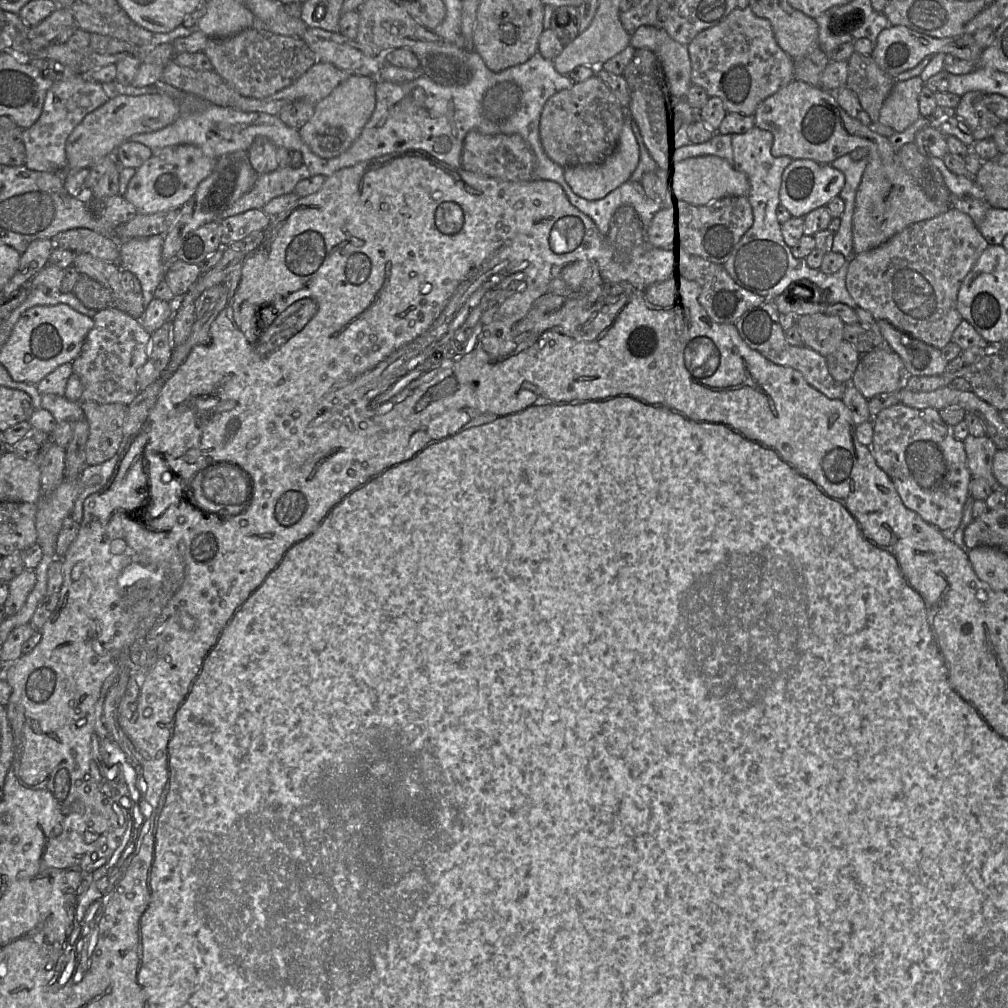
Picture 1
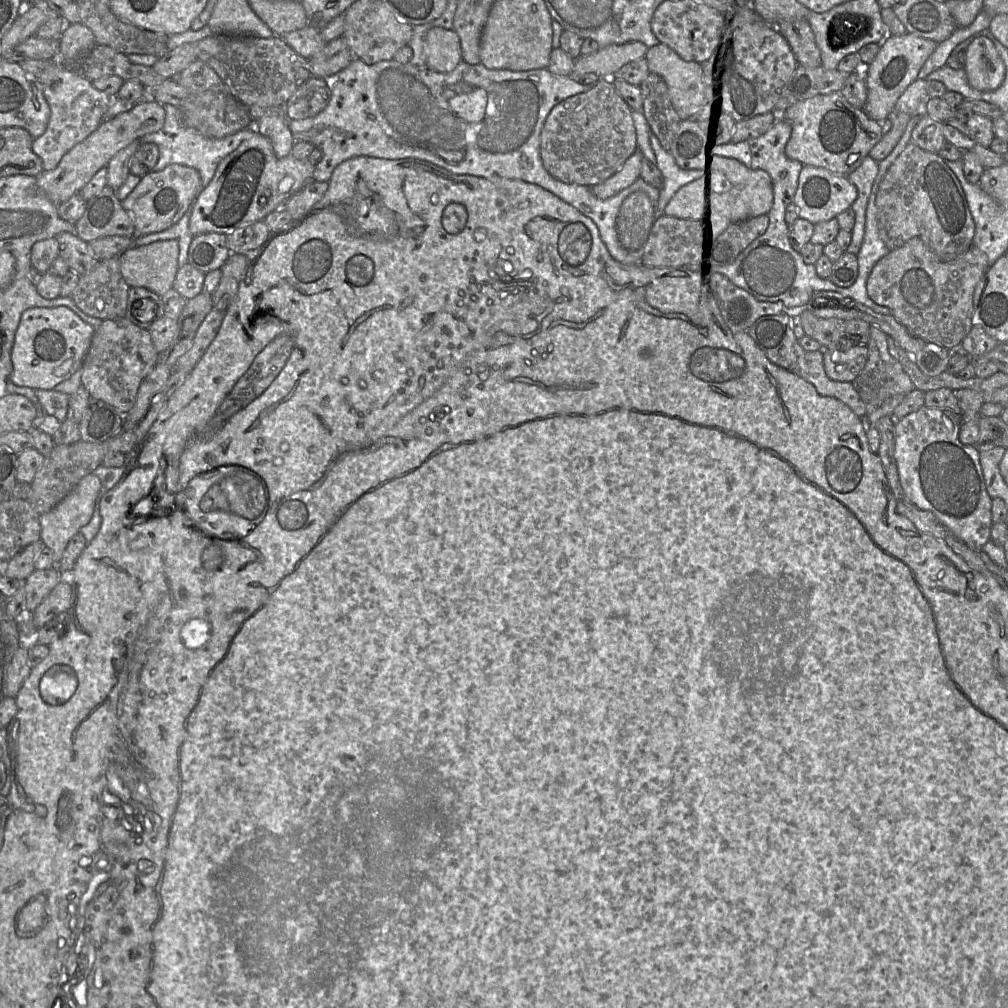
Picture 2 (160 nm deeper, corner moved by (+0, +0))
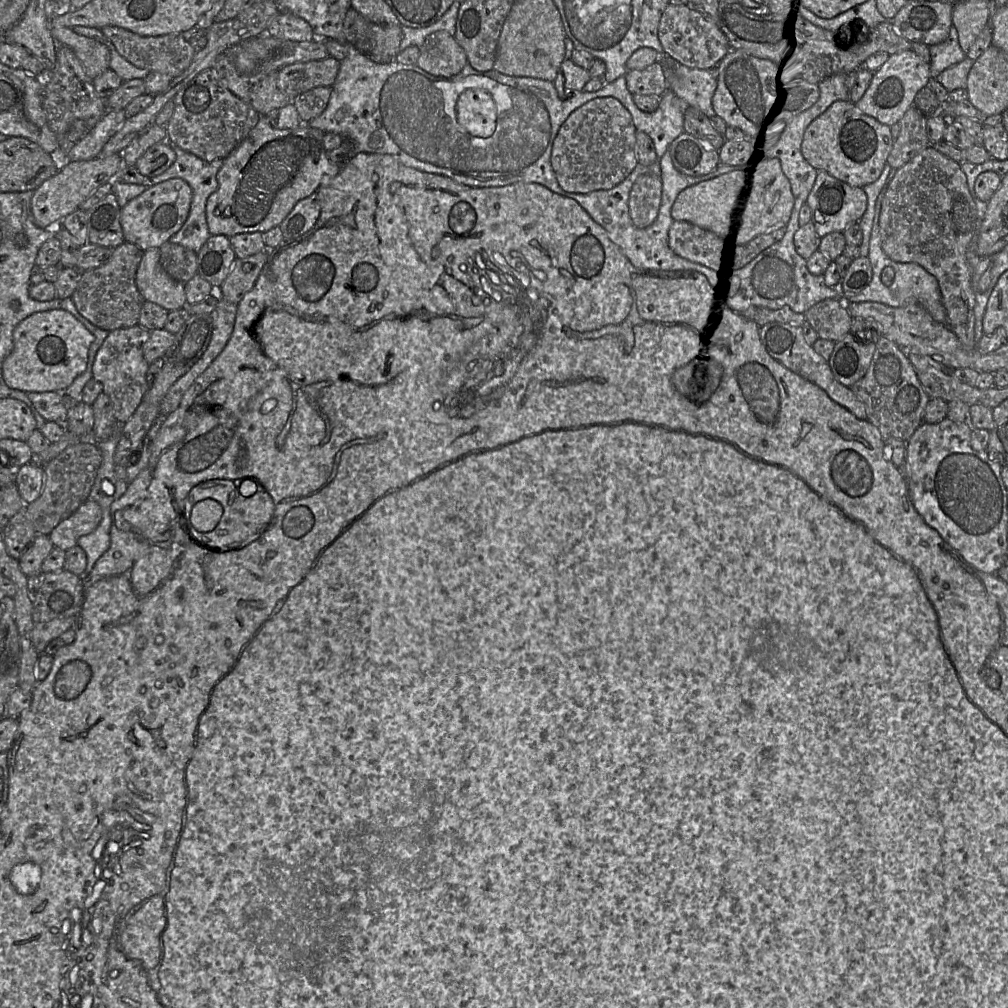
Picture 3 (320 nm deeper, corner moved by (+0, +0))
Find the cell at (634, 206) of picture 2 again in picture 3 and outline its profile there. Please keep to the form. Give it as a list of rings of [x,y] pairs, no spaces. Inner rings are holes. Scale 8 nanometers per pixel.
[[[644,174],[633,184],[629,195],[629,214],[640,229],[650,226],[656,219],[661,203],[662,181],[654,174]]]

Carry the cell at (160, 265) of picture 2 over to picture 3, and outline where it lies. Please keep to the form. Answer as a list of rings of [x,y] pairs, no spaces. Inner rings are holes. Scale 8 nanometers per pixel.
[[[154,247],[144,251],[136,272],[136,285],[145,301],[154,302],[168,311],[187,307],[185,283],[174,280],[163,269],[159,248]]]

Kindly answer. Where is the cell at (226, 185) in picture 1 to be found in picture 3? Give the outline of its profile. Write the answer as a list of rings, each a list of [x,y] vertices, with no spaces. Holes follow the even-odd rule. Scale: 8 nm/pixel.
[[[260,115],[260,119],[256,126],[250,131],[248,136],[224,159],[224,162],[217,173],[218,188],[208,197],[206,202],[206,219],[211,235],[226,235],[227,237],[231,237],[240,233],[267,232],[270,229],[279,226],[299,200],[310,196],[312,193],[316,192],[325,181],[334,178],[334,176],[341,171],[342,165],[338,165],[329,160],[327,151],[322,146],[322,139],[324,135],[325,133],[323,131],[310,127],[307,124],[301,124],[295,129],[276,129],[271,126],[266,115]]]

